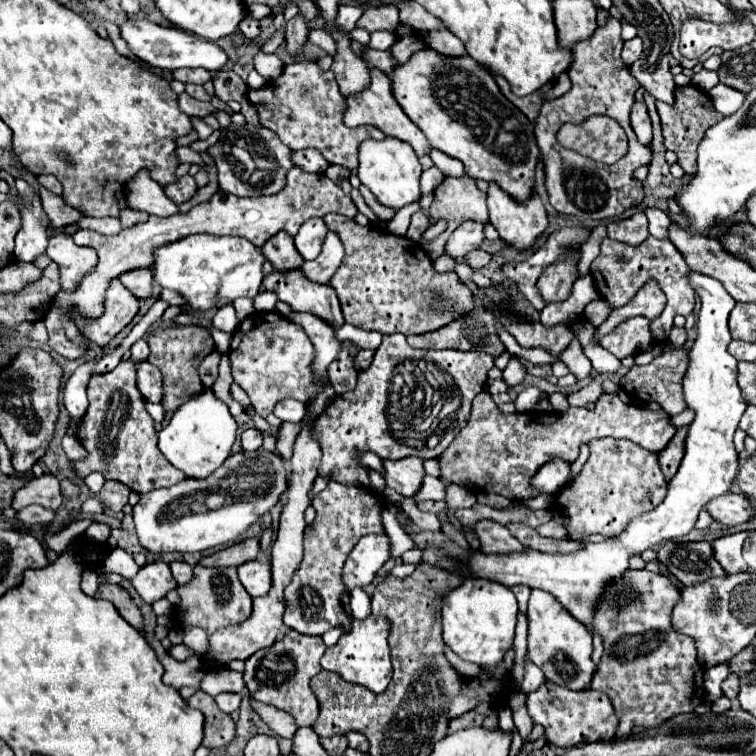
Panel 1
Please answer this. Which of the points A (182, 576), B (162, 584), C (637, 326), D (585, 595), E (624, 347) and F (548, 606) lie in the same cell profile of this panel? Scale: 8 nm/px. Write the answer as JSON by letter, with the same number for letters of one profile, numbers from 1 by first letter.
{"A":1,"B":2,"C":3,"D":4,"E":3,"F":5}

